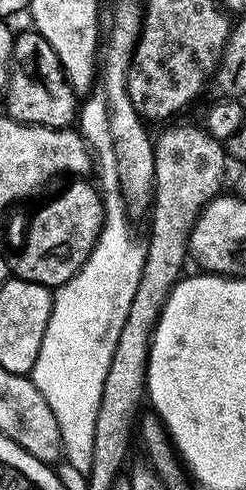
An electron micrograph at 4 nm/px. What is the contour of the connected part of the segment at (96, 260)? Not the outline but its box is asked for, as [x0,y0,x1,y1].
[33,94,148,473]

